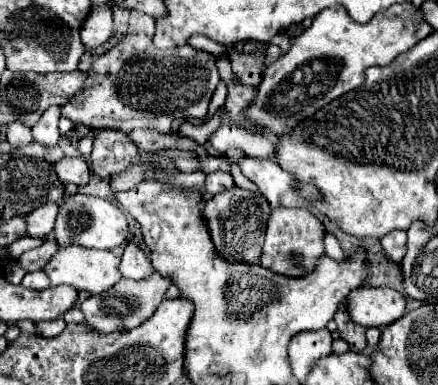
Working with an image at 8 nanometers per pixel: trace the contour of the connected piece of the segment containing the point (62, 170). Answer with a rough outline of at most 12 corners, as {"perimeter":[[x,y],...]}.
{"perimeter":[[82,157],[54,163],[62,183],[86,185],[90,169]]}

